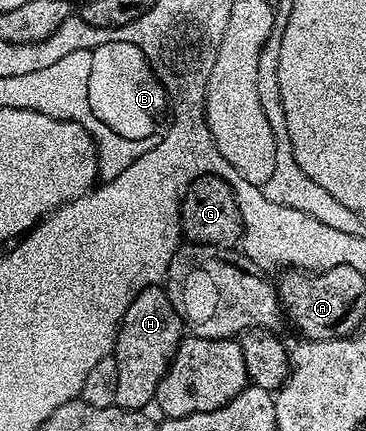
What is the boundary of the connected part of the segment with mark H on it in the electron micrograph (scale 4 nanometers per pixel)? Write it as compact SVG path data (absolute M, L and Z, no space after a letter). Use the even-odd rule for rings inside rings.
M161 286L144 289L128 305L118 336L114 339L112 357L116 361L116 404L129 411L140 411L154 403L154 394L170 367L178 344L184 338L182 318L172 309L165 290Z

